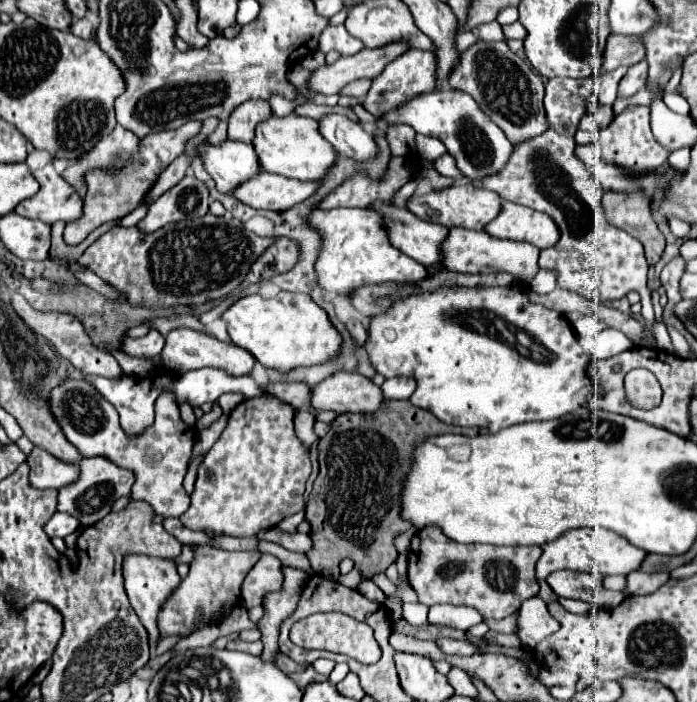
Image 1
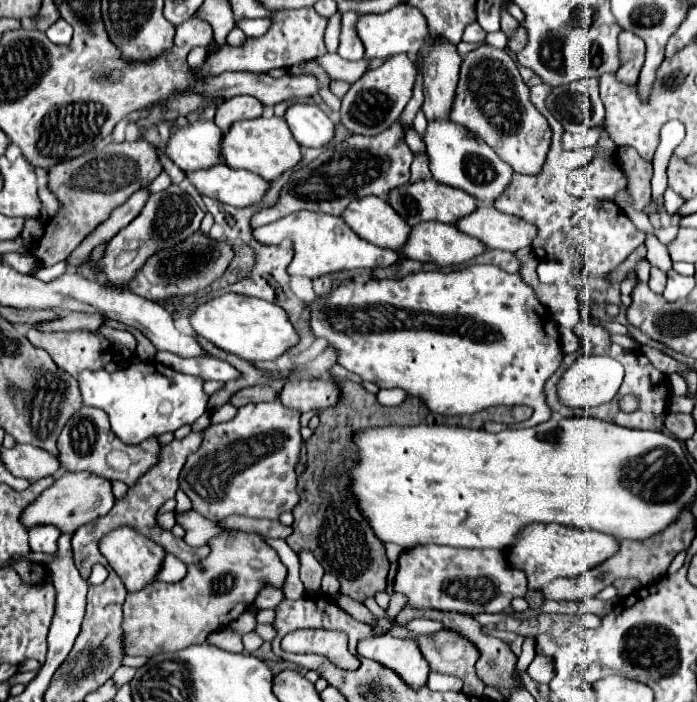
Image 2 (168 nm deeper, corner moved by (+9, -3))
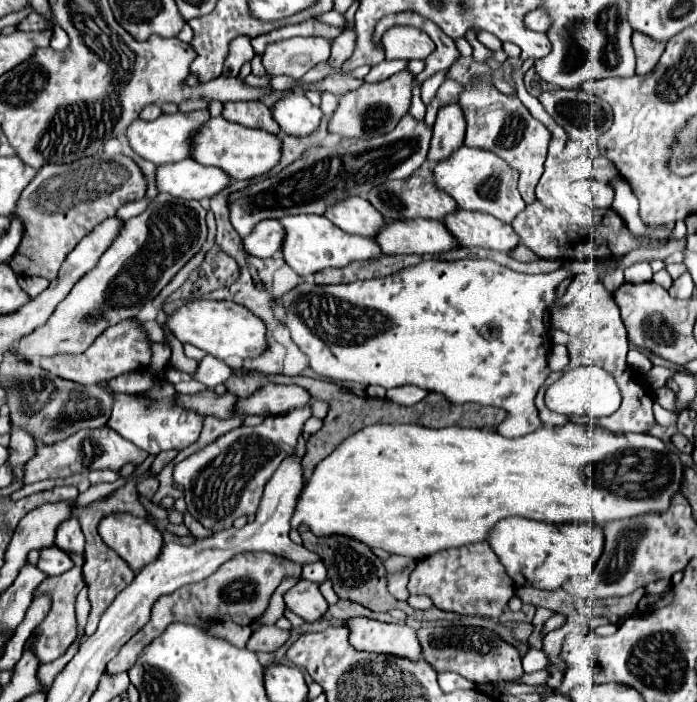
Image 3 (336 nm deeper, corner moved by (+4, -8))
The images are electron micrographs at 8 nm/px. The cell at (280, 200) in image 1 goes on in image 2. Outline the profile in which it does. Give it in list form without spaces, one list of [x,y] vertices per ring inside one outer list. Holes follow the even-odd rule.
[[[225,164],[209,168],[207,172],[189,172],[187,176],[199,194],[215,198],[223,204],[231,204],[235,208],[261,204],[263,196],[271,188],[271,182],[259,174],[249,170],[233,170]]]

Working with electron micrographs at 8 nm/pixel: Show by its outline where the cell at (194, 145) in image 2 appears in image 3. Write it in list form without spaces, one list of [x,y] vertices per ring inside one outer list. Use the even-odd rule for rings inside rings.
[[[198,109],[198,111],[188,111],[188,113],[162,113],[158,119],[154,121],[142,121],[142,119],[134,119],[130,123],[130,127],[126,129],[126,139],[132,147],[134,153],[138,153],[142,159],[152,161],[154,165],[162,165],[166,161],[178,161],[182,157],[190,157],[186,153],[186,137],[190,137],[190,133],[206,123],[210,119],[208,109]]]

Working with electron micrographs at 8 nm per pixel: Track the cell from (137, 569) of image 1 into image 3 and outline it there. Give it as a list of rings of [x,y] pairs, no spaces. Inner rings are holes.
[[[130,513],[106,515],[98,531],[106,545],[114,549],[134,571],[148,565],[162,549],[162,533],[142,517]]]

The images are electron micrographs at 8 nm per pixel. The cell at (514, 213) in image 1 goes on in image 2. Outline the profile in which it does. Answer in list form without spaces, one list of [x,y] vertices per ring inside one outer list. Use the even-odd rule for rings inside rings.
[[[481,204],[473,214],[459,220],[457,228],[479,238],[487,248],[499,248],[507,252],[527,248],[537,238],[535,224],[527,224],[523,218],[497,212],[489,204]]]

